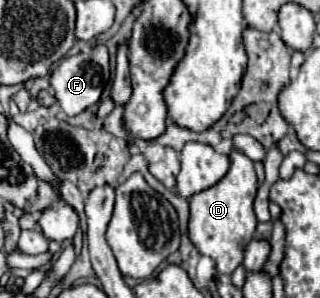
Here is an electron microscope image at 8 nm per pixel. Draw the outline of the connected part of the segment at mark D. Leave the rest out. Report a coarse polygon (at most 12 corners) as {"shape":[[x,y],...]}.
{"shape":[[253,161],[189,199],[189,239],[231,275],[257,225]]}

